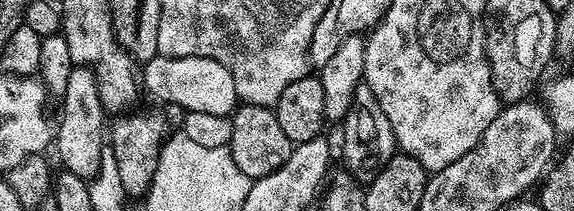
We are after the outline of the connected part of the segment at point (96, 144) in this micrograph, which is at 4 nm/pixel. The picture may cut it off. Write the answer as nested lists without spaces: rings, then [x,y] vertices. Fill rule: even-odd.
[[[75,66],[68,75],[68,84],[65,92],[60,97],[62,113],[59,123],[56,123],[54,133],[54,150],[56,149],[63,170],[75,173],[81,179],[94,178],[100,167],[100,151],[104,142],[104,130],[106,127],[106,112],[99,99],[98,86],[95,83],[94,74],[89,67]]]

